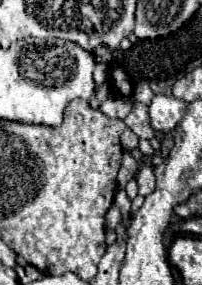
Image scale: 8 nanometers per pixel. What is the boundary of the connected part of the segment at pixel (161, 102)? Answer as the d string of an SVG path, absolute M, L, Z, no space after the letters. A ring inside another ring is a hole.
M154 95L150 109L148 109L152 129L158 133L172 131L184 117L184 111L186 111L184 101L178 101L172 95Z

